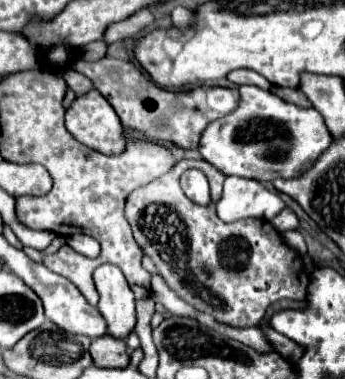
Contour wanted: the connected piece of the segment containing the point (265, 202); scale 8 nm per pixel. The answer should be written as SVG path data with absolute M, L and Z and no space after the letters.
M226 177L224 195L216 203L216 209L218 217L226 223L246 217L270 221L284 209L284 201L254 179Z

